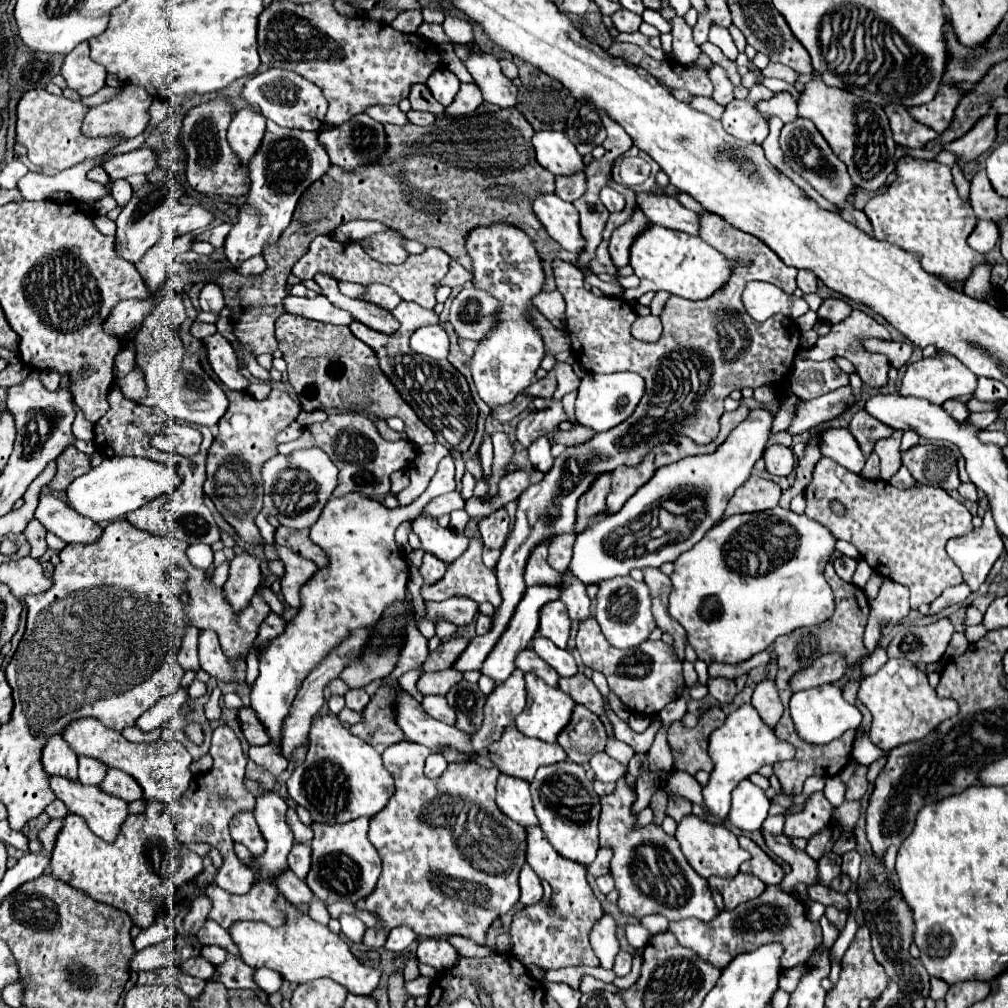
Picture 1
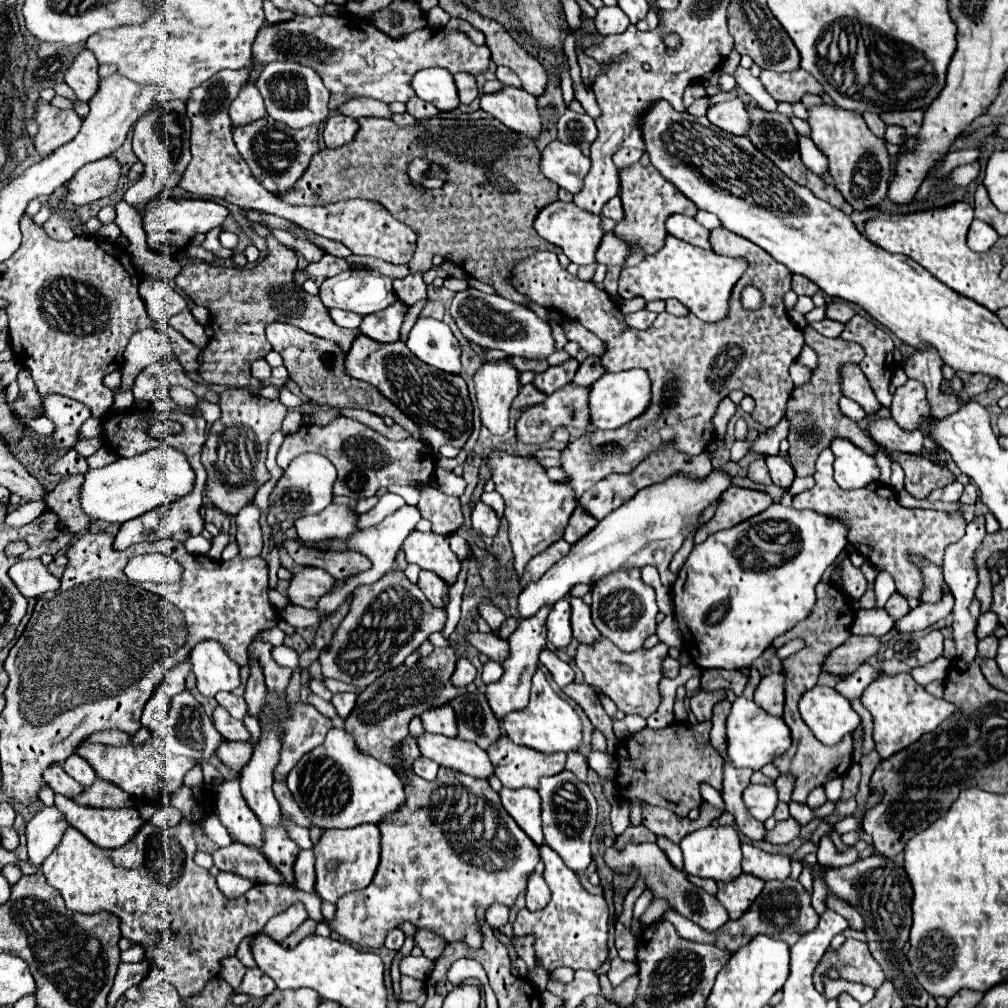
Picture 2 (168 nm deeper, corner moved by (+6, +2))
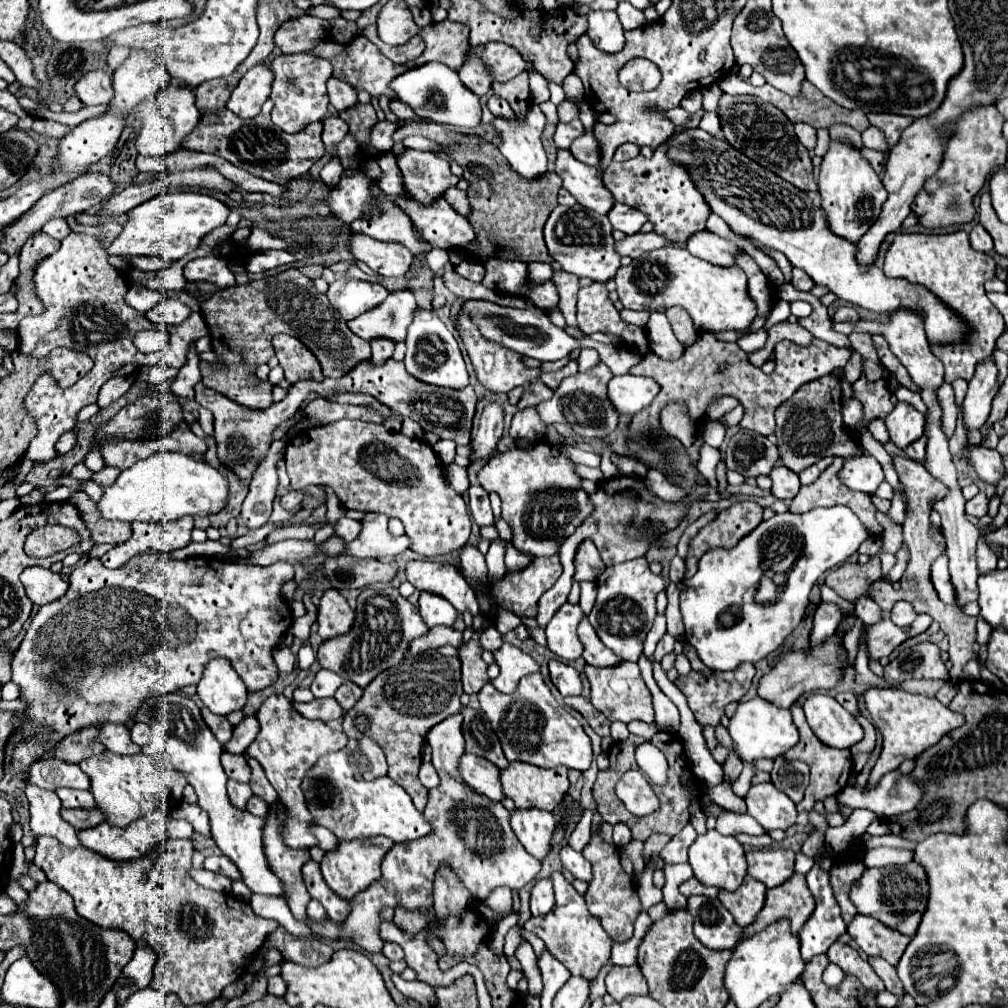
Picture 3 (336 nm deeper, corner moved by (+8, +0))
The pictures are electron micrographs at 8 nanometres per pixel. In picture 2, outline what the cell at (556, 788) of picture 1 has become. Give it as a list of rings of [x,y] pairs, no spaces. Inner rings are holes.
[[[562,770],[554,776],[540,778],[538,788],[542,800],[542,828],[544,828],[544,842],[564,860],[568,868],[574,872],[584,872],[592,862],[590,840],[596,828],[596,798],[590,792],[588,784],[578,780],[574,772]]]

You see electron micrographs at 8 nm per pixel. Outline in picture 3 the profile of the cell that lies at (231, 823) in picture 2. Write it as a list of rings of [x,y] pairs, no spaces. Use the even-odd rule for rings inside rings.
[[[228,780],[228,796],[236,808],[244,808],[252,796],[252,790],[248,784],[240,784],[238,780]]]

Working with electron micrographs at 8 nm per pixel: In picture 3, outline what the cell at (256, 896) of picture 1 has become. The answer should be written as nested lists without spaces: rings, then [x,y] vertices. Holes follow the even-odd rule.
[[[40,836],[34,864],[50,882],[74,898],[76,912],[82,918],[102,928],[128,932],[134,940],[144,940],[158,954],[150,986],[172,992],[184,1006],[190,1006],[220,998],[224,986],[248,970],[248,958],[276,930],[276,922],[258,918],[248,902],[196,884],[188,876],[192,852],[192,840],[168,840],[148,858],[116,862],[84,846],[68,848],[56,838]]]

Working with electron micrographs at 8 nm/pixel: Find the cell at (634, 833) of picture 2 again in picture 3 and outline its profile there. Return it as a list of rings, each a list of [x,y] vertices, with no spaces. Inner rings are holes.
[[[652,834],[652,838],[648,838],[648,840],[644,842],[644,858],[650,858],[652,854],[658,854],[658,852],[666,846],[668,840],[670,840],[670,838],[664,836],[664,834]]]

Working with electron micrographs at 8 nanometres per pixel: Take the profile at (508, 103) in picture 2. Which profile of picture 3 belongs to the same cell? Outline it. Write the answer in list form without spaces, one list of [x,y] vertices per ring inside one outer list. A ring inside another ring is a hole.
[[[536,104],[526,114],[526,124],[520,118],[508,122],[504,118],[494,120],[494,128],[500,130],[500,152],[508,160],[514,172],[526,180],[538,180],[548,172],[546,152],[540,142],[546,118]]]

